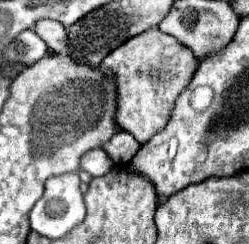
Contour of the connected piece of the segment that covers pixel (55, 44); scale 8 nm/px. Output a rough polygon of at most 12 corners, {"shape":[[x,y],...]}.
{"shape":[[53,20],[35,24],[37,36],[45,40],[51,52],[67,50],[67,32]]}

